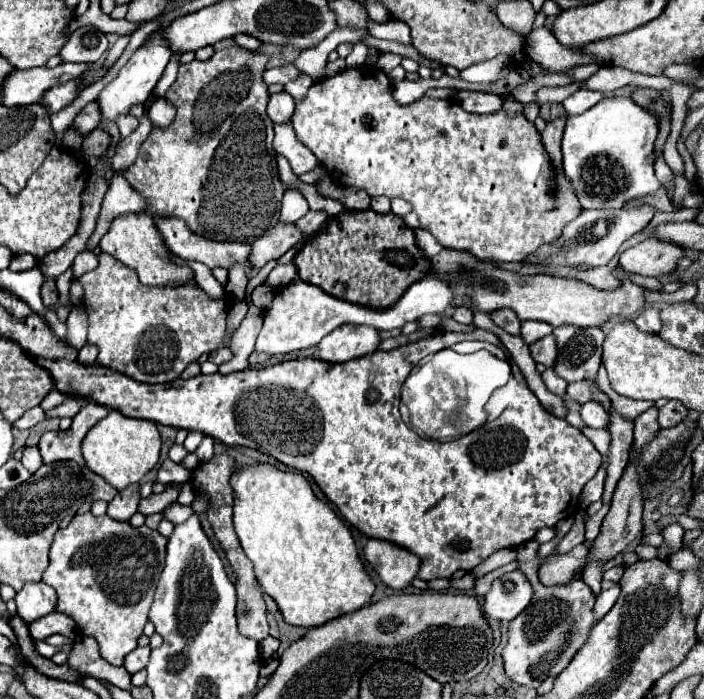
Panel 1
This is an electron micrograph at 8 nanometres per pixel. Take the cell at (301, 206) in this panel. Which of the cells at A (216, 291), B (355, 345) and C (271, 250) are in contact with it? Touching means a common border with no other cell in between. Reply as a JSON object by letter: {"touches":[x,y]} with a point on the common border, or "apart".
{"A":"apart","B":"apart","C":{"touches":[287,222]}}

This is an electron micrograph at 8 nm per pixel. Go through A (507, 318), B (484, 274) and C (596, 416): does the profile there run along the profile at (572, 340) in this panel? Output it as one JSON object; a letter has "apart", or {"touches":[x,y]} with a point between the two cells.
{"A":"apart","B":{"touches":[578,325]},"C":{"touches":[602,406]}}

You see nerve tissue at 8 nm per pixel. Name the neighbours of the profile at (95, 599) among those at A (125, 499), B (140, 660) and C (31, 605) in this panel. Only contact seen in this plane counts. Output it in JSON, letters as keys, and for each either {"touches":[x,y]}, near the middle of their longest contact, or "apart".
{"A":{"touches":[111,517]},"B":{"touches":[127,654]},"C":{"touches":[54,590]}}

